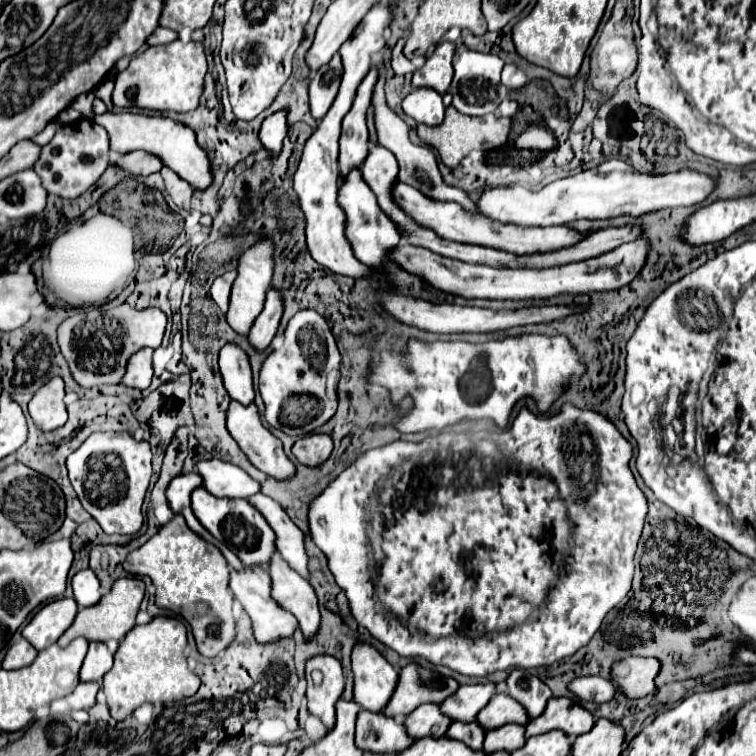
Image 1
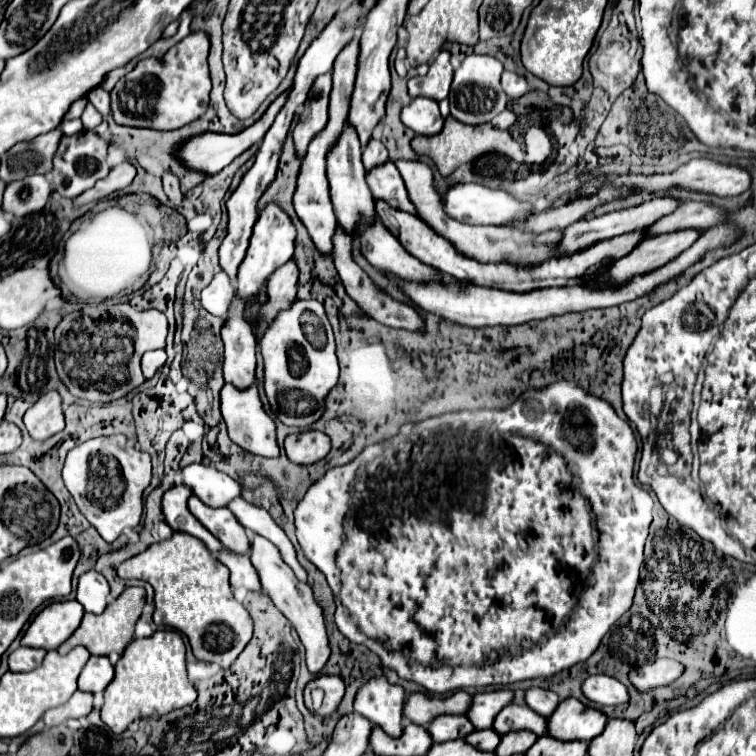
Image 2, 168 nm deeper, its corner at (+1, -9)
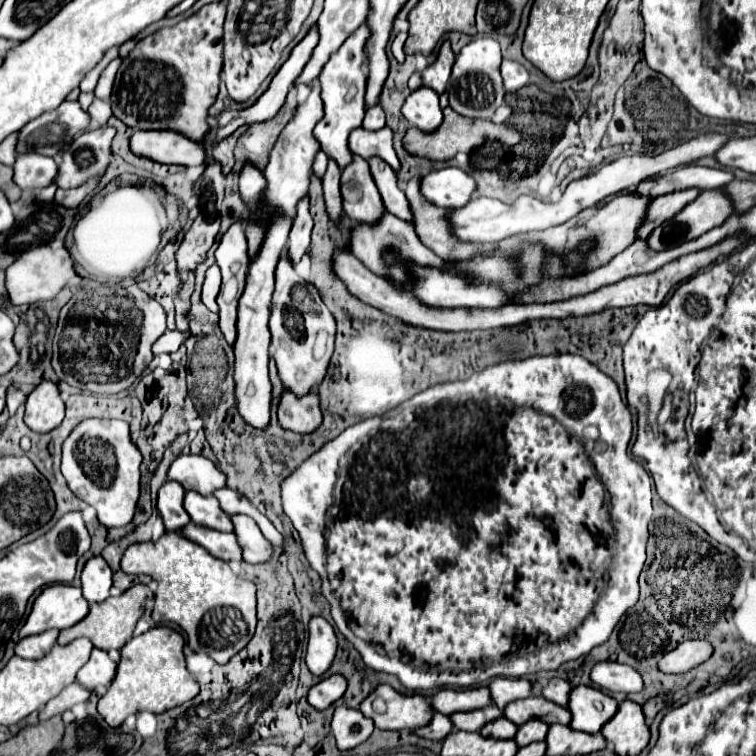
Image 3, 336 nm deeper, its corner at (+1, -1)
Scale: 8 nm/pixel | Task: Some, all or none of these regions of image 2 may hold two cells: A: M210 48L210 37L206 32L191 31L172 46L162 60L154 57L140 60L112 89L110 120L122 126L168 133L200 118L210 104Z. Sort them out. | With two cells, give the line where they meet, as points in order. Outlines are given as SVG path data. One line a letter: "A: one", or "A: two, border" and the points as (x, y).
A: one

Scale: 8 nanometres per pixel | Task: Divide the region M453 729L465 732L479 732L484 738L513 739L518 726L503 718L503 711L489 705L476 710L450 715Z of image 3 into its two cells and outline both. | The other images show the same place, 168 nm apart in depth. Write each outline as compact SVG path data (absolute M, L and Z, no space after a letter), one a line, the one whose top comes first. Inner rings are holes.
M489 705L476 710L454 713L449 718L453 729L480 733L487 722L500 717L503 717L503 711L498 710L494 705Z
M500 717L487 722L480 730L480 735L484 738L513 739L518 730L518 726L506 718Z

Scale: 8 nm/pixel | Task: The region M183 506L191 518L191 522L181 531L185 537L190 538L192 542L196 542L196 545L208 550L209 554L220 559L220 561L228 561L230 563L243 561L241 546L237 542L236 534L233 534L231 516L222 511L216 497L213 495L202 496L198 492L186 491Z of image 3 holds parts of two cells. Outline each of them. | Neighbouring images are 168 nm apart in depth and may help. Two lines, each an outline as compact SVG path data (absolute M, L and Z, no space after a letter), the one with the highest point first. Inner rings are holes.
M186 491L183 506L192 523L219 532L233 533L231 516L222 511L220 503L213 495L202 496L198 492Z
M189 522L181 531L185 537L190 538L196 545L202 546L208 550L213 557L220 561L243 561L241 546L237 542L236 534L219 532Z

